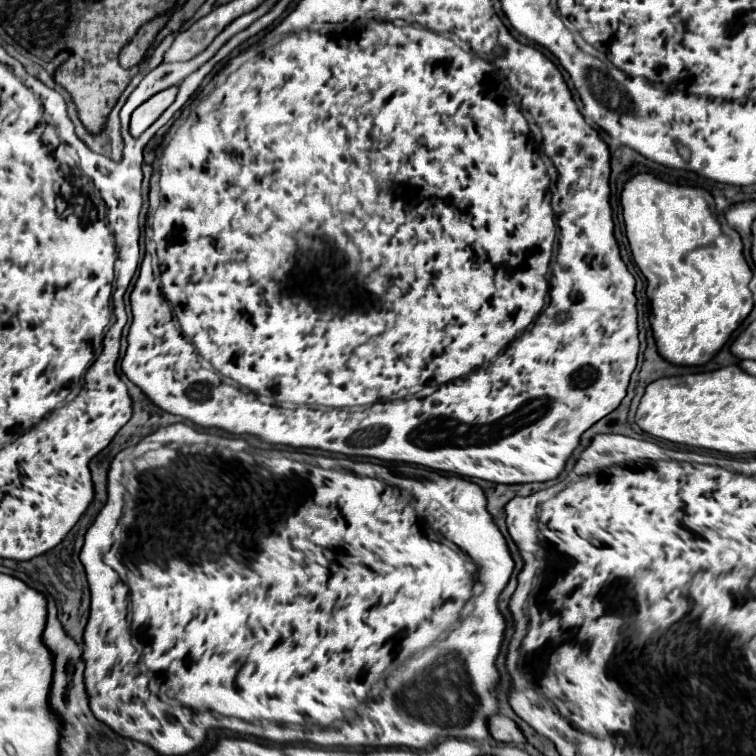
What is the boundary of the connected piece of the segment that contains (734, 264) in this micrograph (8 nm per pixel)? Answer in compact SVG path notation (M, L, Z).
M638 172L634 174L622 190L620 196L622 208L624 208L624 220L626 220L626 234L630 240L630 248L632 248L632 256L634 262L638 264L638 268L642 270L642 274L648 278L648 298L650 298L650 306L652 306L652 316L650 316L650 324L654 330L654 340L658 344L658 352L672 364L682 364L682 366L698 366L698 364L706 364L730 338L730 334L742 324L742 320L750 314L754 300L752 300L752 292L748 288L748 282L752 278L752 270L746 264L744 256L742 256L742 240L738 236L738 232L734 228L728 226L726 218L716 210L714 206L714 198L708 190L698 188L698 186L678 186L678 184L668 184L660 178L656 178L652 172Z

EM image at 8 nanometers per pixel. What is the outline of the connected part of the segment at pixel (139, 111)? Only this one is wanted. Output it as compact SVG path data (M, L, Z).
M172 86L172 88L166 88L166 90L158 92L158 94L154 94L144 104L140 104L132 112L132 118L130 118L130 134L134 138L138 138L150 124L154 124L158 120L158 116L174 102L176 92L178 92L178 88Z

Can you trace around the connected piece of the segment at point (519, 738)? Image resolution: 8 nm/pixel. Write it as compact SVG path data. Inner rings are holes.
M494 714L488 718L488 732L496 742L506 742L506 744L522 744L524 742L524 736L518 730L518 726L502 714Z

